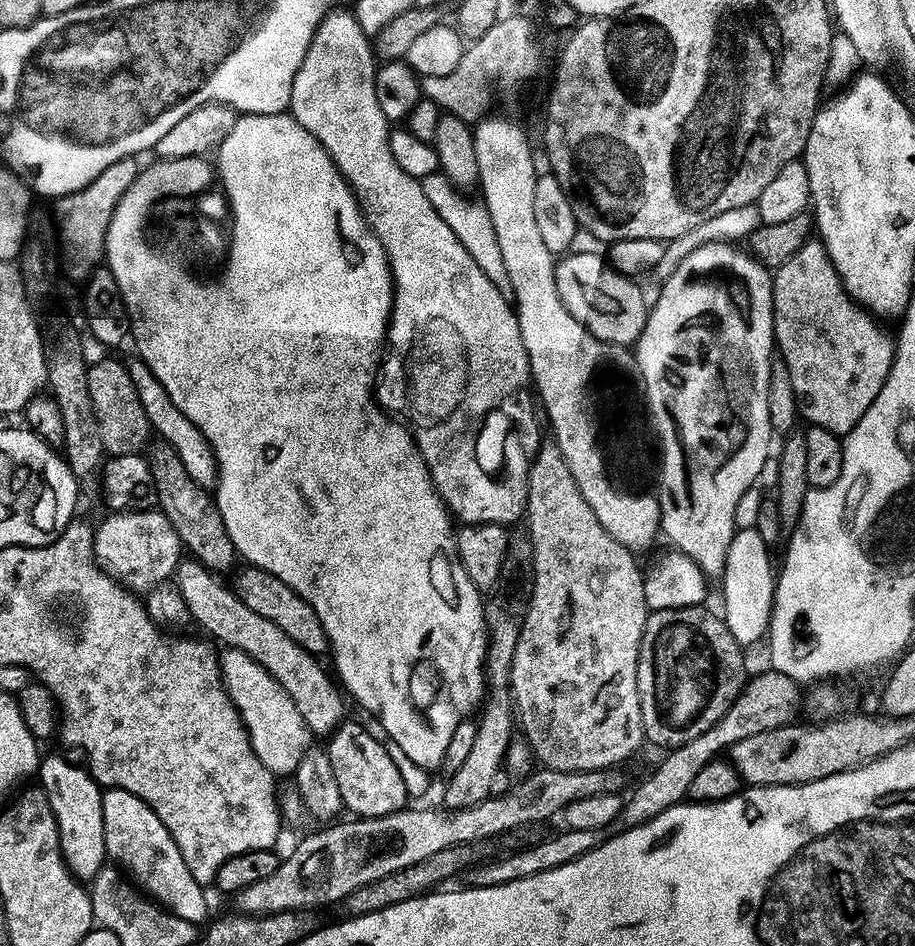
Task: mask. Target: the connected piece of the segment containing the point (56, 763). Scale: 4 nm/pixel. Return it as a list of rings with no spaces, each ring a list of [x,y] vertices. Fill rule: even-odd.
[[[46,755],[39,761],[39,787],[43,788],[56,819],[60,835],[60,855],[69,872],[81,882],[91,882],[106,862],[102,798],[104,793],[87,767],[71,764],[60,756]]]

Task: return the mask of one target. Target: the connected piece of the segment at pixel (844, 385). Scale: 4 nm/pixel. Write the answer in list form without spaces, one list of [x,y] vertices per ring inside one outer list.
[[[809,238],[796,253],[790,255],[790,258],[786,258],[784,264],[775,269],[772,276],[772,330],[774,333],[774,344],[778,349],[779,359],[783,360],[784,365],[790,370],[790,382],[794,382],[794,394],[796,395],[799,415],[803,419],[805,416],[808,419],[807,423],[809,425],[817,424],[833,432],[835,436],[843,438],[855,426],[858,420],[862,418],[866,410],[870,408],[871,403],[878,396],[878,392],[882,390],[882,386],[890,374],[893,360],[896,359],[896,345],[893,333],[892,335],[888,333],[880,324],[883,323],[877,317],[873,316],[868,309],[860,307],[852,299],[850,293],[844,289],[844,283],[840,281],[838,270],[830,262],[828,252],[819,239]]]

